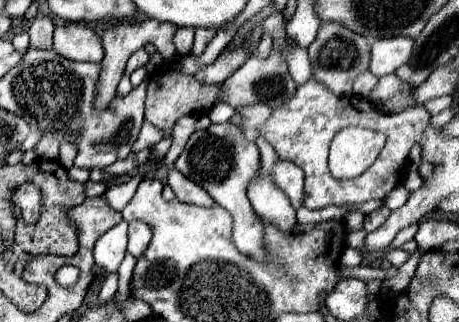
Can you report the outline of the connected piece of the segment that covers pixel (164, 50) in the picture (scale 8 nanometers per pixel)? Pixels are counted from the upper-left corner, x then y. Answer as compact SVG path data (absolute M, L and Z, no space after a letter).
M153 18L149 20L143 20L143 22L117 22L117 24L111 24L105 32L103 32L103 48L105 48L105 58L101 62L101 78L99 78L99 96L95 98L95 106L97 108L105 108L111 98L115 96L115 90L117 90L117 84L125 72L125 64L129 60L129 56L143 48L145 44L153 44L157 48L157 52L163 56L163 60L169 60L173 54L173 36L177 32L177 26L169 24L169 22L157 22Z

